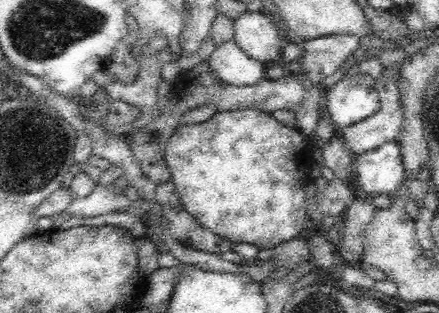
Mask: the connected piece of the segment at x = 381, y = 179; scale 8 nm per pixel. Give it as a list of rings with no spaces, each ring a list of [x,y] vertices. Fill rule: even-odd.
[[[397,141],[384,143],[372,151],[357,155],[354,173],[358,175],[360,187],[370,198],[377,194],[389,195],[396,191],[406,179]]]

